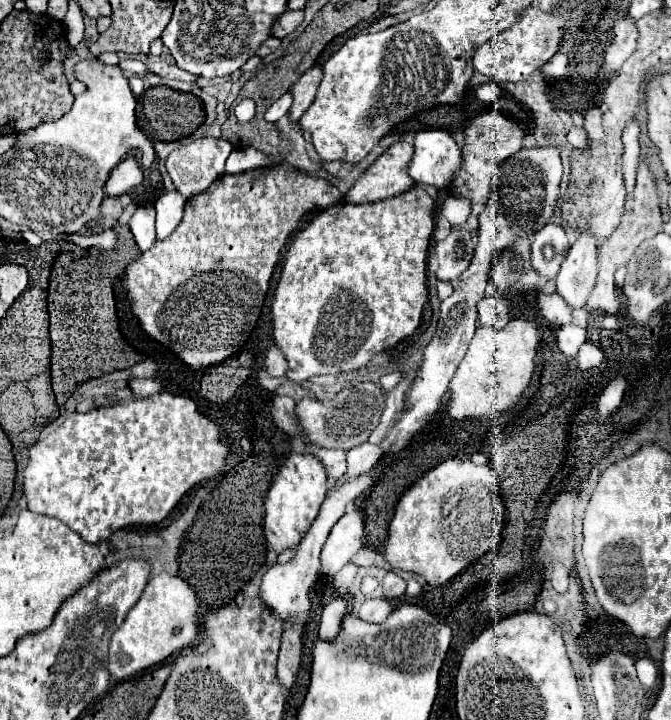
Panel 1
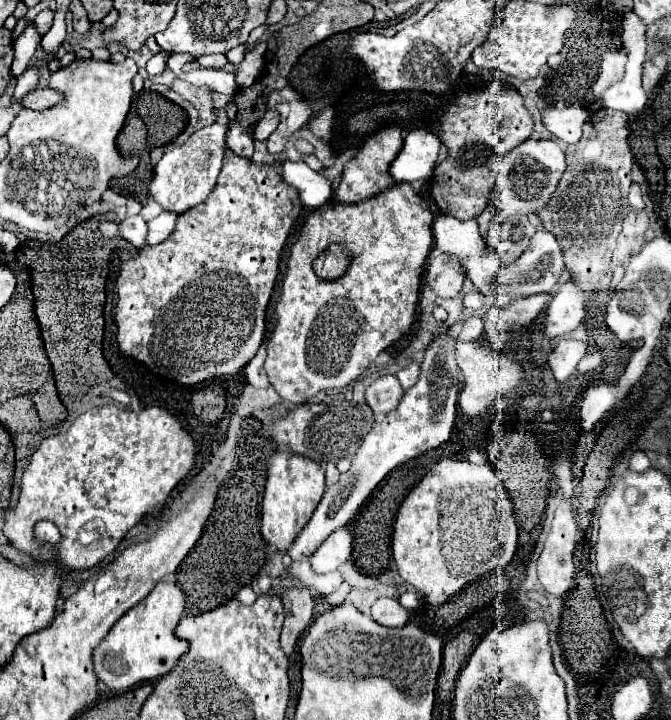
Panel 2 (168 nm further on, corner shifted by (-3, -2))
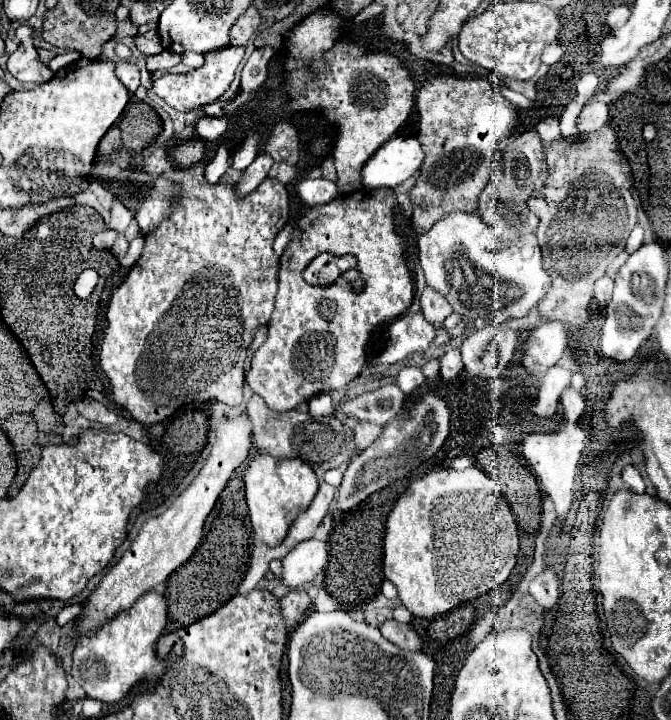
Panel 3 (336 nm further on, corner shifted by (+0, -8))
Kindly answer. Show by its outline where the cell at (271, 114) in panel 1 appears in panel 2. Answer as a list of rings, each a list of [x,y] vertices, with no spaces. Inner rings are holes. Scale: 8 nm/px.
[[[274,110],[266,112],[254,130],[254,140],[266,140],[272,134],[272,130],[278,126],[278,122],[280,122],[280,116],[274,114]]]

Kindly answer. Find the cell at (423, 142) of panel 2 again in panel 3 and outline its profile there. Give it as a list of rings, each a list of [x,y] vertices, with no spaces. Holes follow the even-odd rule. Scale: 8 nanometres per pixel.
[[[393,136],[367,160],[361,172],[361,184],[365,188],[395,188],[411,178],[425,154],[415,138]]]

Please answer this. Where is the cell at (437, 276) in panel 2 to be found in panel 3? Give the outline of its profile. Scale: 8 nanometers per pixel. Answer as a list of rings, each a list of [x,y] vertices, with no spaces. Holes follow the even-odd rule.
[[[425,288],[423,296],[421,296],[421,310],[423,310],[425,320],[433,326],[441,326],[443,320],[453,312],[449,302],[441,294],[433,292],[431,288]]]

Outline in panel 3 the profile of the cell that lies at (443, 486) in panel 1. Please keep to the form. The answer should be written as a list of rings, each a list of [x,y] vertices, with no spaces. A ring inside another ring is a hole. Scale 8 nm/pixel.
[[[460,456],[451,464],[451,468],[455,470],[433,470],[413,480],[387,516],[385,538],[383,538],[383,572],[395,584],[401,604],[417,618],[435,618],[459,606],[461,602],[469,602],[497,588],[509,578],[515,566],[515,556],[519,552],[519,538],[517,538],[517,524],[513,524],[513,516],[509,512],[507,500],[503,498],[499,484],[491,476],[487,476],[477,466],[471,465],[473,465],[471,458]],[[477,526],[481,528],[479,532],[481,570],[479,570],[479,554],[477,554],[477,536],[473,536],[477,532]]]

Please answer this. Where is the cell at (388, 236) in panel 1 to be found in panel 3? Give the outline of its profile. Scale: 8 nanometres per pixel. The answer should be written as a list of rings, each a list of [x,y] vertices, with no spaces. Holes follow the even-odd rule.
[[[391,188],[379,190],[359,190],[333,198],[327,204],[309,208],[297,222],[297,228],[279,260],[279,288],[275,296],[275,310],[269,320],[269,332],[263,346],[255,352],[251,370],[247,374],[247,384],[255,394],[259,394],[271,410],[285,412],[293,410],[301,402],[309,402],[311,396],[319,392],[331,392],[347,382],[355,380],[363,366],[367,364],[365,346],[371,332],[377,326],[387,326],[395,318],[407,312],[413,300],[413,284],[405,264],[405,240],[395,232],[393,224],[395,194]],[[321,252],[335,256],[351,254],[357,258],[357,276],[363,280],[361,290],[353,290],[353,284],[341,280],[341,284],[331,286],[311,286],[303,280],[305,266]]]

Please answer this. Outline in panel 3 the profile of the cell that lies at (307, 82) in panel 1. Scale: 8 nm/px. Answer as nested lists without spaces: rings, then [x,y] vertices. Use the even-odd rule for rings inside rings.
[[[259,154],[247,168],[245,172],[241,174],[239,182],[233,186],[235,192],[237,192],[237,198],[245,198],[247,194],[251,194],[265,178],[267,178],[267,172],[273,164],[273,158],[269,154]]]

